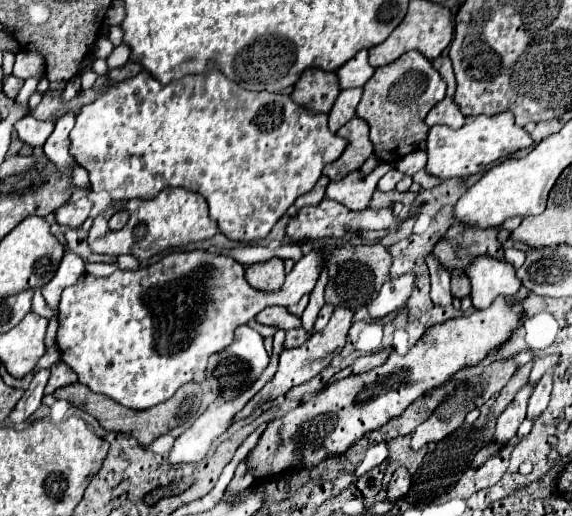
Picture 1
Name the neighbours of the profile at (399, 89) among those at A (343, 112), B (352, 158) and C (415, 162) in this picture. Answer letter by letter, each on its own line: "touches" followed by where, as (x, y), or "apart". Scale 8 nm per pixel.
A: touches (358, 101)
B: touches (369, 132)
C: touches (405, 155)

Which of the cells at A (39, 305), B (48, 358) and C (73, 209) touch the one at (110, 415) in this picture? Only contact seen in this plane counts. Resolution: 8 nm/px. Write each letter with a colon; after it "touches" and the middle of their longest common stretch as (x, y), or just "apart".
A: apart
B: apart
C: apart

